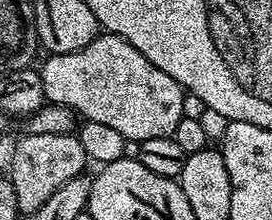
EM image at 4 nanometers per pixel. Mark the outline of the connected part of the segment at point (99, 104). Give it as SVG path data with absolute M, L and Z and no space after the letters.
M99 33L84 49L76 49L76 53L60 53L50 55L40 66L42 88L46 94L46 103L59 103L72 109L75 116L83 120L100 121L100 125L109 125L116 129L127 141L141 141L144 139L171 138L183 119L181 101L184 89L164 69L156 69L144 53L132 49L128 41L119 35Z

